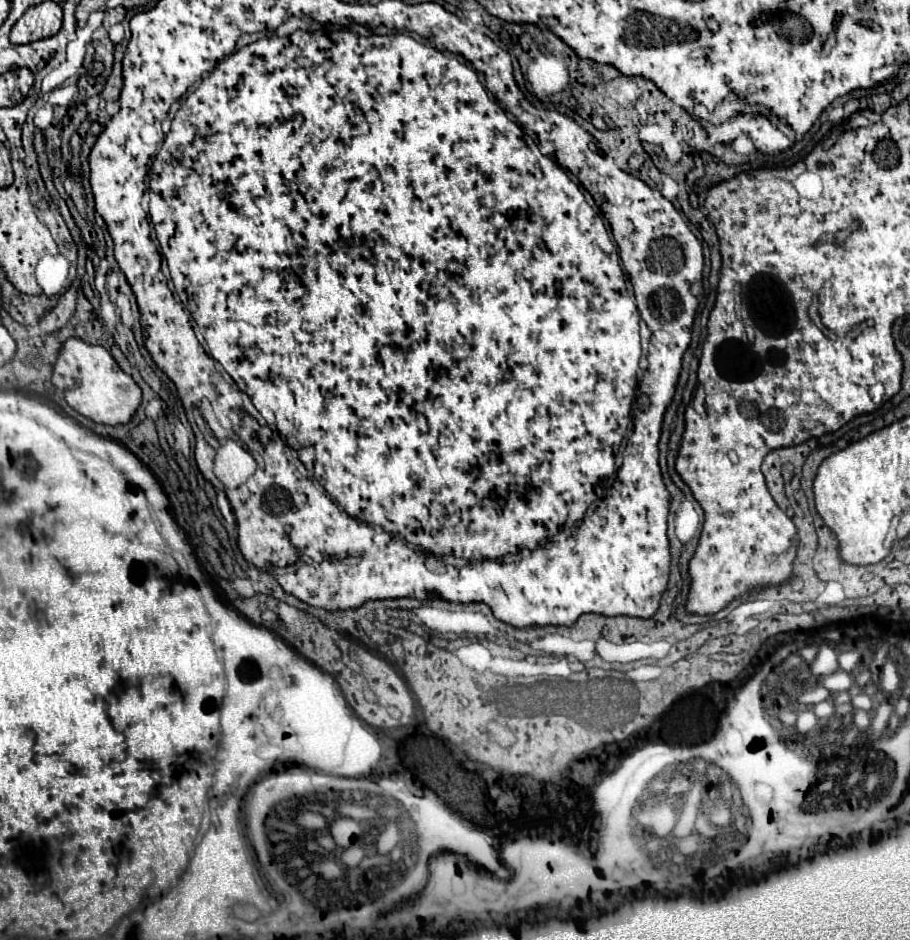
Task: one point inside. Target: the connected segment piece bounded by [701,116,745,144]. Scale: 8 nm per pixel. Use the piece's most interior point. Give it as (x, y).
(725, 134)

